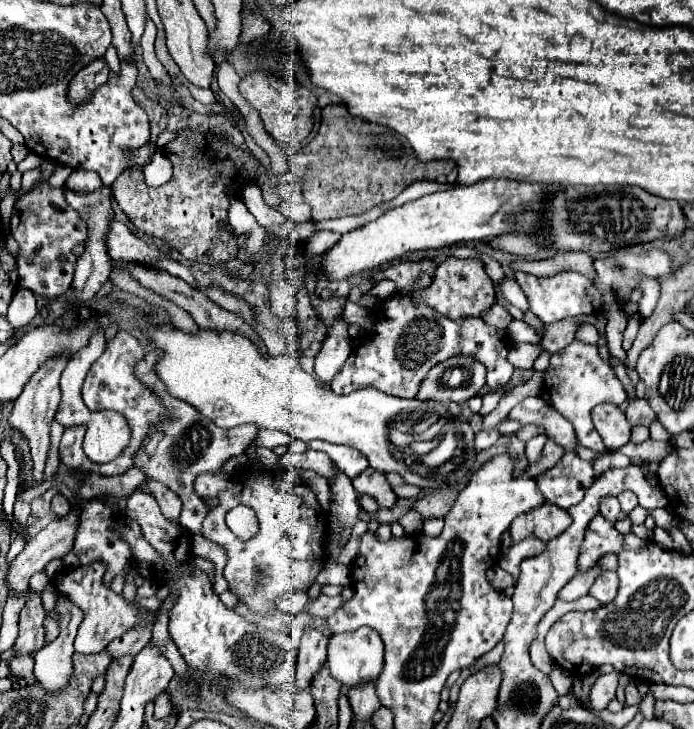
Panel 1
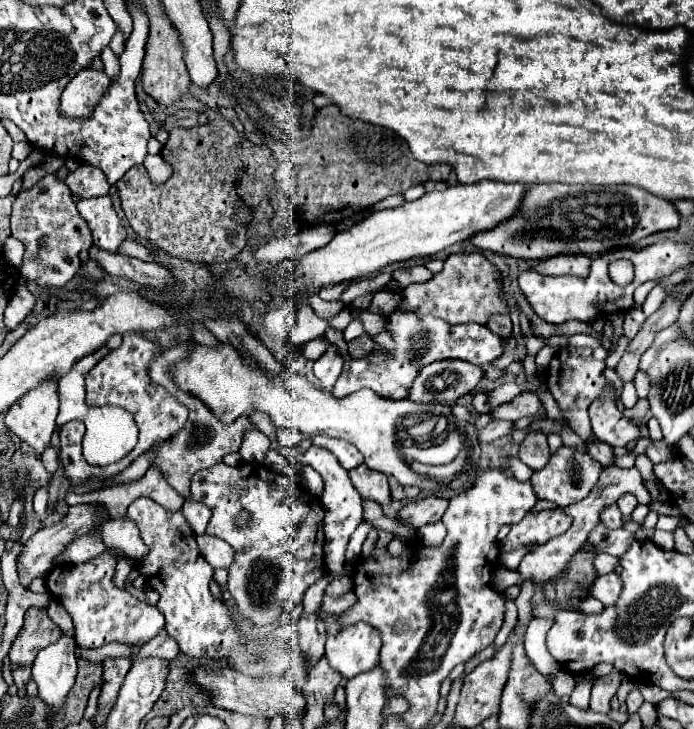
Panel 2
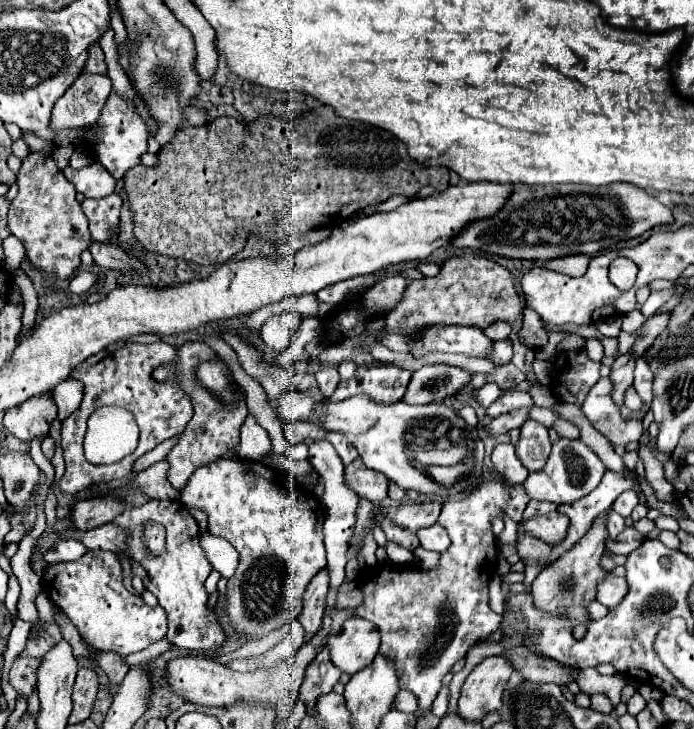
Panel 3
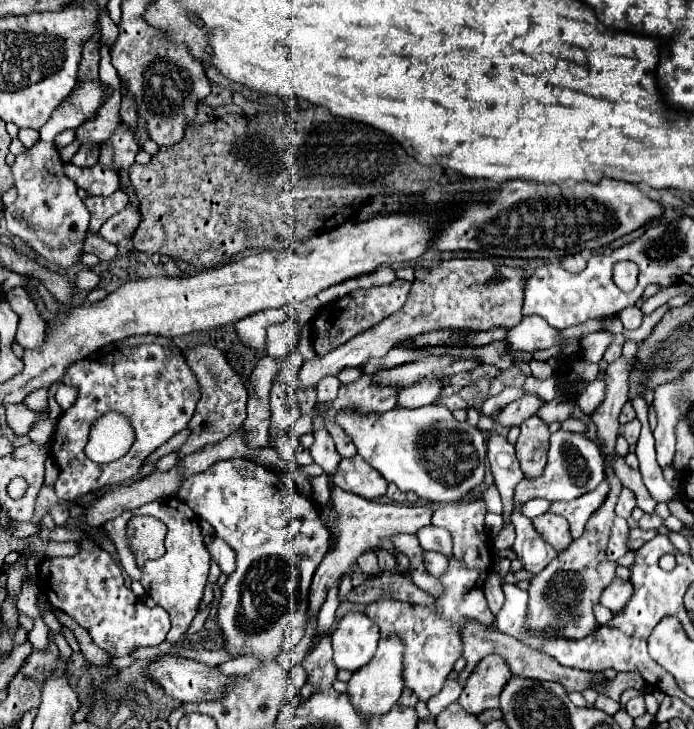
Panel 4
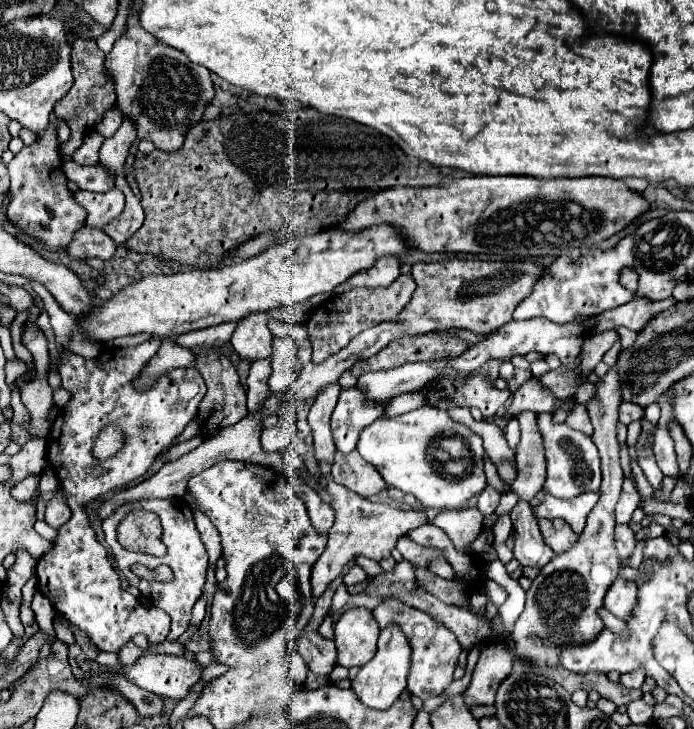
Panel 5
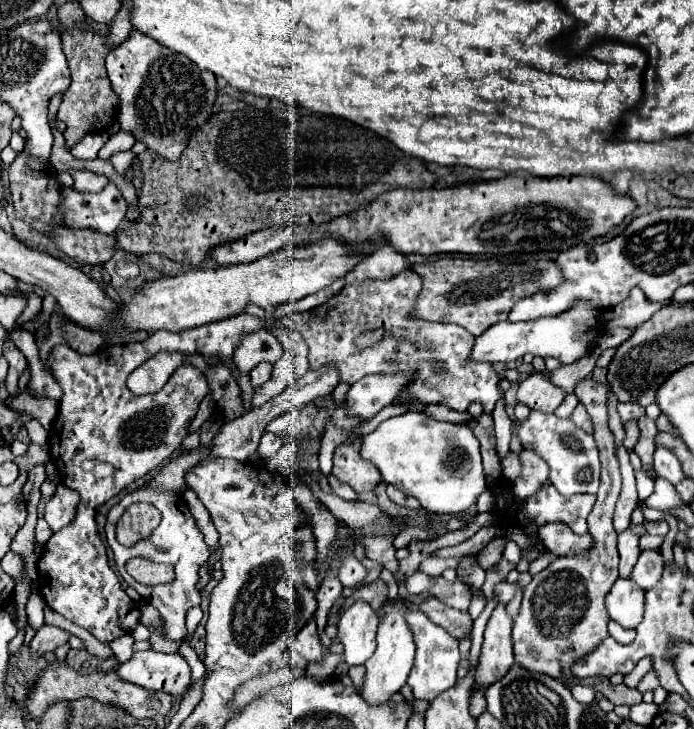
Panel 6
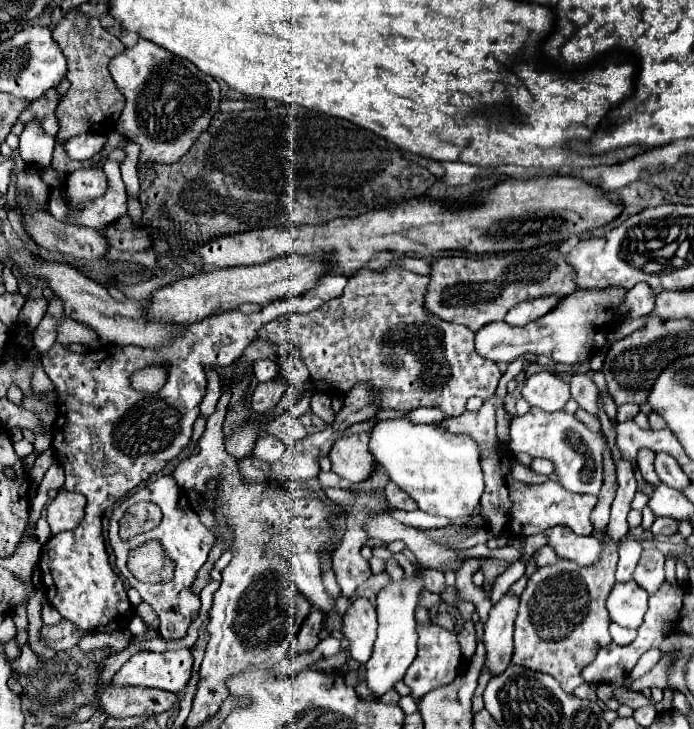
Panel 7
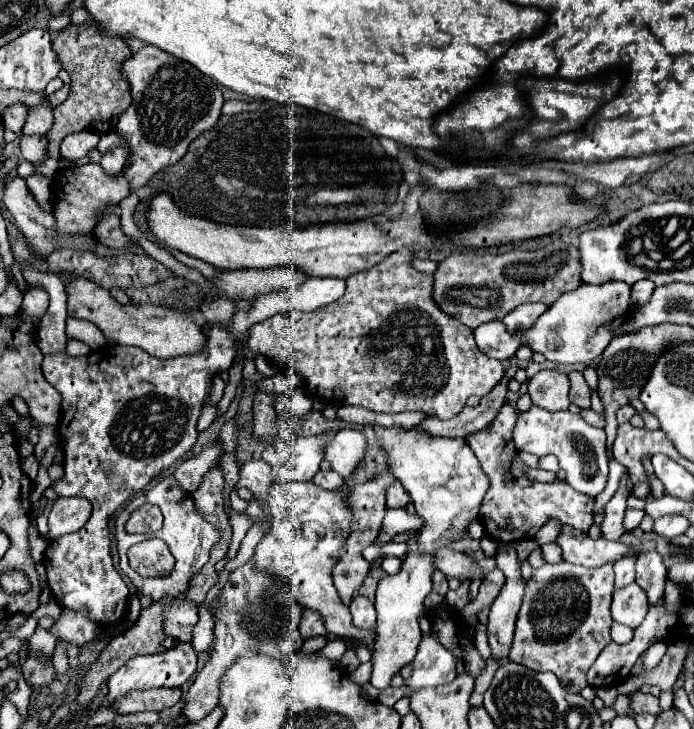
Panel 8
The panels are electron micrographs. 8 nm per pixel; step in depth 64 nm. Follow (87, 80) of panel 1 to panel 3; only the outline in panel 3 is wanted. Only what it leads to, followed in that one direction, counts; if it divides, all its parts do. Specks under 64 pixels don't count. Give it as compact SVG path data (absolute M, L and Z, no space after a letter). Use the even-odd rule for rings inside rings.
M80 74L76 82L70 86L70 90L54 104L52 108L52 130L68 130L68 128L80 128L90 126L100 118L100 110L106 104L108 96L112 92L112 82L108 76L102 74Z

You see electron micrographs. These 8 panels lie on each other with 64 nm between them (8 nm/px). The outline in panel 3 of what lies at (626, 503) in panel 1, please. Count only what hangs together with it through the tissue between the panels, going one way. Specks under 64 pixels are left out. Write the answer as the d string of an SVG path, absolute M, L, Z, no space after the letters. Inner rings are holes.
M626 490L626 492L622 492L622 494L616 498L612 510L618 512L620 516L628 518L630 512L632 512L632 508L634 508L636 504L638 504L638 496L636 496L636 492L634 492L634 490Z

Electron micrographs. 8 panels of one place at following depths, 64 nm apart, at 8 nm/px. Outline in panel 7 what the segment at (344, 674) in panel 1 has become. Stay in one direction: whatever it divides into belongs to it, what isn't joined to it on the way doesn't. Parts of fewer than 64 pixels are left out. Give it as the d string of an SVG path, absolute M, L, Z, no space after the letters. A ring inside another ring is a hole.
M354 598L344 616L344 636L350 640L350 658L366 664L376 640L376 608L368 598Z

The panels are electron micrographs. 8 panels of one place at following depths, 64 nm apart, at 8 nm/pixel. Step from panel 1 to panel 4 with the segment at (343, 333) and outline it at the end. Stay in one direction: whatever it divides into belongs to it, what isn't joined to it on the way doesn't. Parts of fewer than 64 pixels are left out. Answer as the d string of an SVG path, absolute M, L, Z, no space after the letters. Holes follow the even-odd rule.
M324 378L324 380L320 380L320 384L316 386L316 392L318 392L316 408L332 402L336 398L336 394L338 394L338 388L340 388L338 378Z

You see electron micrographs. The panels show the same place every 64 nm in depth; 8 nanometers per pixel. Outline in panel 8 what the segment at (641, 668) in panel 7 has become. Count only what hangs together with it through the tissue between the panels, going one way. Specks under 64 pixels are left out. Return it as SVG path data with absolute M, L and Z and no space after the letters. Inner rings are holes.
M666 642L652 644L646 652L646 658L644 658L644 670L652 670L654 666L658 666L658 662L662 660L664 654L666 654Z

